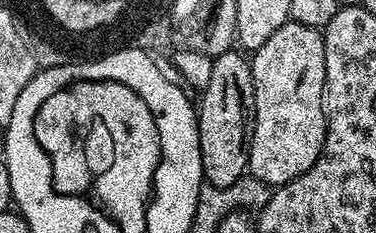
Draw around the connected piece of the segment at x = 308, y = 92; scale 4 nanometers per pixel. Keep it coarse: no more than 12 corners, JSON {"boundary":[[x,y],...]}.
{"boundary":[[326,38],[257,49],[249,172],[286,185],[326,143]]}

